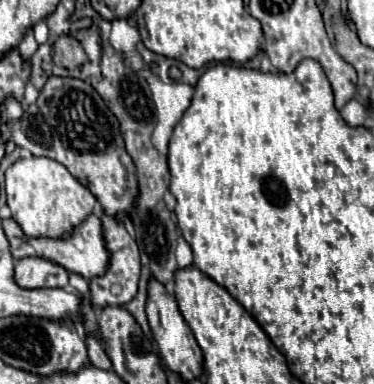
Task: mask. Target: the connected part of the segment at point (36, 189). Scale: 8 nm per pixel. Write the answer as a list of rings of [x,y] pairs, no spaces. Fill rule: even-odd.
[[[29,157],[13,163],[5,173],[7,205],[27,237],[65,239],[95,209],[93,193],[83,187],[61,163],[47,157]]]

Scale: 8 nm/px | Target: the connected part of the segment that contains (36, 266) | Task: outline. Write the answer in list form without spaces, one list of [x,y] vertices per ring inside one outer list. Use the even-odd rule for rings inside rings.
[[[27,257],[15,263],[15,283],[23,289],[67,287],[67,271],[47,259]]]

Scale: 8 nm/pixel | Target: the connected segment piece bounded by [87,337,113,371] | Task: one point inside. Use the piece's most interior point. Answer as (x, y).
(99, 358)

